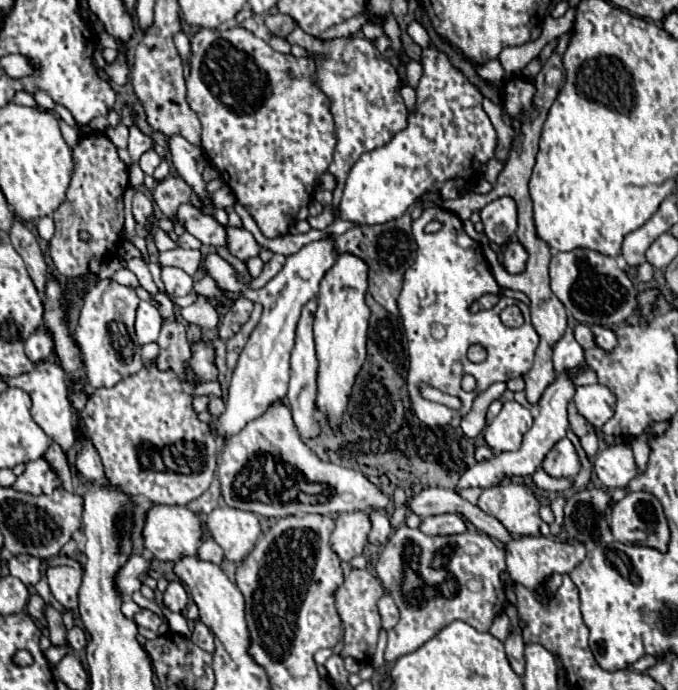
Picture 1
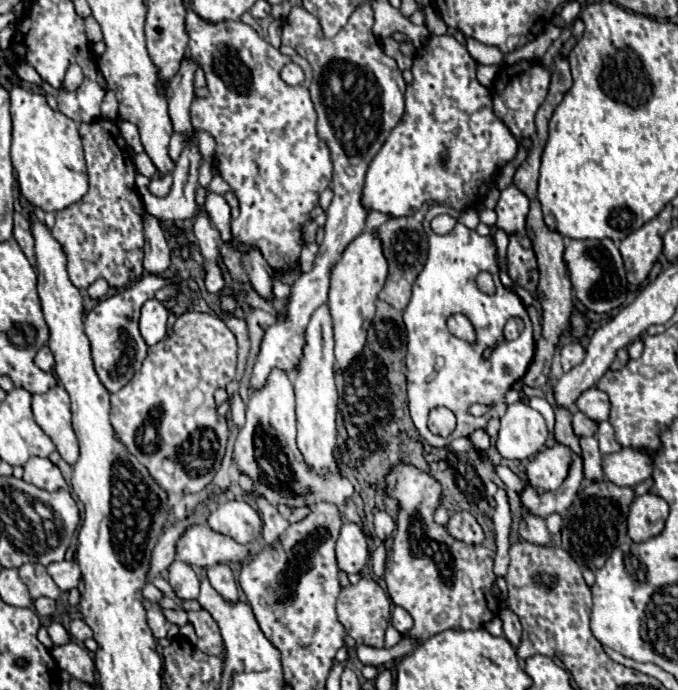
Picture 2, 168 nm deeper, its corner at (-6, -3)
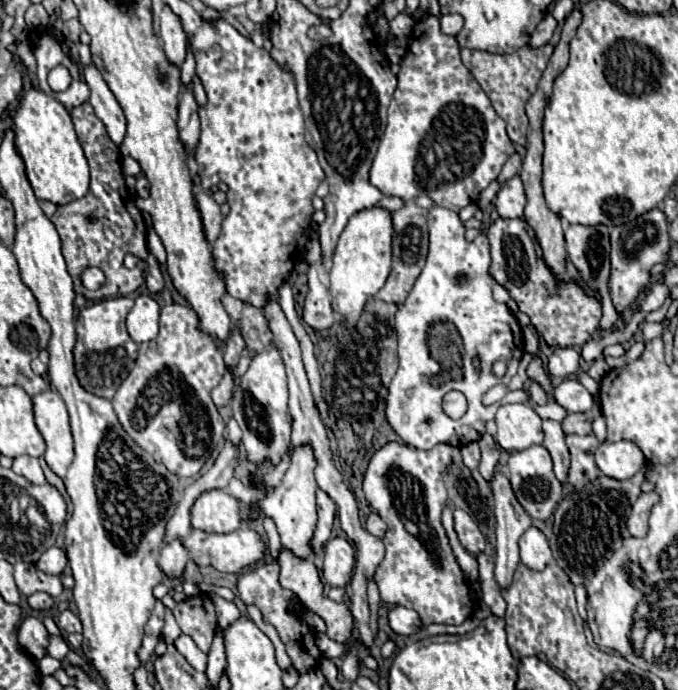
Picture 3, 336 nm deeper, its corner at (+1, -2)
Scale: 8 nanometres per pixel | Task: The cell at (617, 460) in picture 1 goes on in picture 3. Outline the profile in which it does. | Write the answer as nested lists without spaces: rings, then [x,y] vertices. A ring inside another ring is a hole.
[[[605,441],[595,451],[595,463],[607,477],[625,481],[631,479],[637,471],[641,471],[647,465],[647,459],[635,443]]]

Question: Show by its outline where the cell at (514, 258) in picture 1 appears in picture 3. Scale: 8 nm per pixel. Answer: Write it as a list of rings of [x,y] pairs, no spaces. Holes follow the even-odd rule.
[[[497,219],[493,225],[489,225],[489,229],[487,229],[487,237],[489,237],[489,245],[491,245],[491,259],[493,259],[491,269],[489,269],[491,277],[493,277],[499,285],[503,285],[503,287],[509,291],[509,295],[517,301],[519,309],[521,309],[521,311],[525,311],[525,313],[529,315],[531,325],[541,333],[541,337],[547,341],[547,345],[551,345],[551,347],[583,347],[587,341],[591,341],[591,339],[595,337],[595,333],[597,333],[597,329],[599,329],[599,319],[601,319],[601,303],[599,303],[595,297],[585,295],[585,293],[583,293],[583,289],[581,289],[579,285],[575,285],[575,283],[561,283],[561,285],[557,285],[557,281],[553,279],[553,275],[551,275],[549,267],[545,267],[543,259],[537,255],[537,251],[535,251],[535,243],[533,243],[533,239],[529,237],[527,223],[525,223],[523,219]]]

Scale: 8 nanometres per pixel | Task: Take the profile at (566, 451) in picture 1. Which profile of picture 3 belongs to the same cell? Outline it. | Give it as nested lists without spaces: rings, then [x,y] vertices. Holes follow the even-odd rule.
[[[533,445],[525,451],[511,453],[509,479],[511,479],[511,487],[513,487],[519,503],[525,507],[525,511],[529,511],[529,515],[533,519],[545,521],[553,515],[557,503],[561,501],[563,487],[561,487],[561,483],[557,483],[557,479],[553,475],[553,461],[551,461],[549,451],[543,445]]]

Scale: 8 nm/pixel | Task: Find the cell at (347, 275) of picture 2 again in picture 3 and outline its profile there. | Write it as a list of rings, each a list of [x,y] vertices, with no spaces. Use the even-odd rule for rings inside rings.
[[[369,209],[369,211],[359,211],[349,219],[345,231],[339,237],[335,255],[333,255],[333,265],[329,271],[331,285],[329,293],[333,297],[331,305],[333,311],[343,317],[343,325],[351,331],[355,329],[365,301],[375,295],[387,281],[387,275],[391,271],[391,235],[393,235],[393,225],[391,225],[391,213],[385,209]]]

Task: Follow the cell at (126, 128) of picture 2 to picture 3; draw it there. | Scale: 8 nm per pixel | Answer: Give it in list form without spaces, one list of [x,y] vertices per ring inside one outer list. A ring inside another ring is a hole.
[[[85,67],[83,77],[91,89],[89,103],[93,105],[97,117],[105,123],[111,141],[115,145],[121,145],[125,131],[127,131],[127,123],[125,123],[125,115],[123,115],[121,105],[117,103],[115,95],[109,91],[107,83],[103,81],[101,73],[95,67]]]

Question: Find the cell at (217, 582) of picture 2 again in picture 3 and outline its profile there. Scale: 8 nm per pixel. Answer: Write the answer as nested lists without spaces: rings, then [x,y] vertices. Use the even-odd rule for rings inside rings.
[[[209,593],[211,599],[213,599],[213,605],[215,605],[215,611],[217,611],[217,623],[221,629],[225,629],[229,623],[233,623],[233,619],[239,619],[239,609],[233,601],[227,601],[215,593]]]

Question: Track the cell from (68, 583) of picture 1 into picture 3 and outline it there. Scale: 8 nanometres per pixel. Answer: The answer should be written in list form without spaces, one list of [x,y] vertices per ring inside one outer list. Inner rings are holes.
[[[51,547],[49,551],[45,551],[41,555],[41,559],[37,561],[37,567],[47,573],[47,575],[63,575],[65,567],[67,567],[67,555],[63,549],[59,547]]]

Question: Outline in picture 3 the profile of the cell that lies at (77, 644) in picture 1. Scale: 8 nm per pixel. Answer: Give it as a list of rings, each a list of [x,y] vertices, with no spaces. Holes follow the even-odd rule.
[[[63,611],[59,615],[59,629],[61,633],[81,633],[81,619],[73,611]]]

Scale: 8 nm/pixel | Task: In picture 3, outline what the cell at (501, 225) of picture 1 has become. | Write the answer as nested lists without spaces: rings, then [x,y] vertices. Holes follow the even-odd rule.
[[[515,175],[507,183],[501,185],[495,197],[495,209],[503,219],[519,219],[525,207],[525,191],[521,179]]]

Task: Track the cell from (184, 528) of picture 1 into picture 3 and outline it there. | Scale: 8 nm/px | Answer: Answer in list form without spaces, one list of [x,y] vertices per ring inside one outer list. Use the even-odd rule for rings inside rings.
[[[247,523],[237,529],[235,533],[227,533],[227,535],[217,535],[217,533],[205,533],[205,531],[199,531],[199,529],[193,529],[185,539],[183,539],[183,545],[187,547],[189,551],[189,557],[199,565],[199,567],[205,567],[205,565],[213,565],[217,571],[223,571],[223,573],[241,573],[245,567],[257,563],[263,559],[263,551],[265,551],[265,545],[263,541],[259,539],[259,535],[247,527]]]

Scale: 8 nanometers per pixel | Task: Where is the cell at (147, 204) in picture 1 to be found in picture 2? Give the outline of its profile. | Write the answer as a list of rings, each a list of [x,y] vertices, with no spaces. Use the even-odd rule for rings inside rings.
[[[150,214],[144,216],[144,236],[146,236],[144,270],[148,274],[164,274],[170,266],[170,248],[158,218]]]

